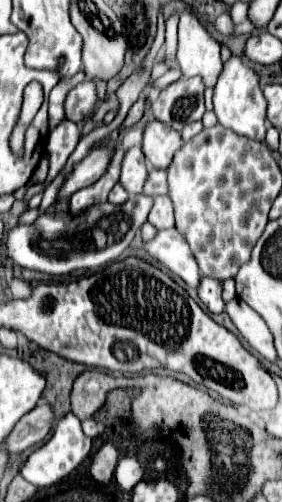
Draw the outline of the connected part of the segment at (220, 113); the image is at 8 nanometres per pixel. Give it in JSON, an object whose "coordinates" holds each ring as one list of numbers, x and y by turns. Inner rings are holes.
{"coordinates":[[232,56,228,62,224,62,224,70,216,82,214,114,224,128,230,128,232,132,246,136,250,140,258,140,258,142,264,140,264,134,266,134,266,100,262,96,256,72,252,68,244,66,244,62,236,56]]}

